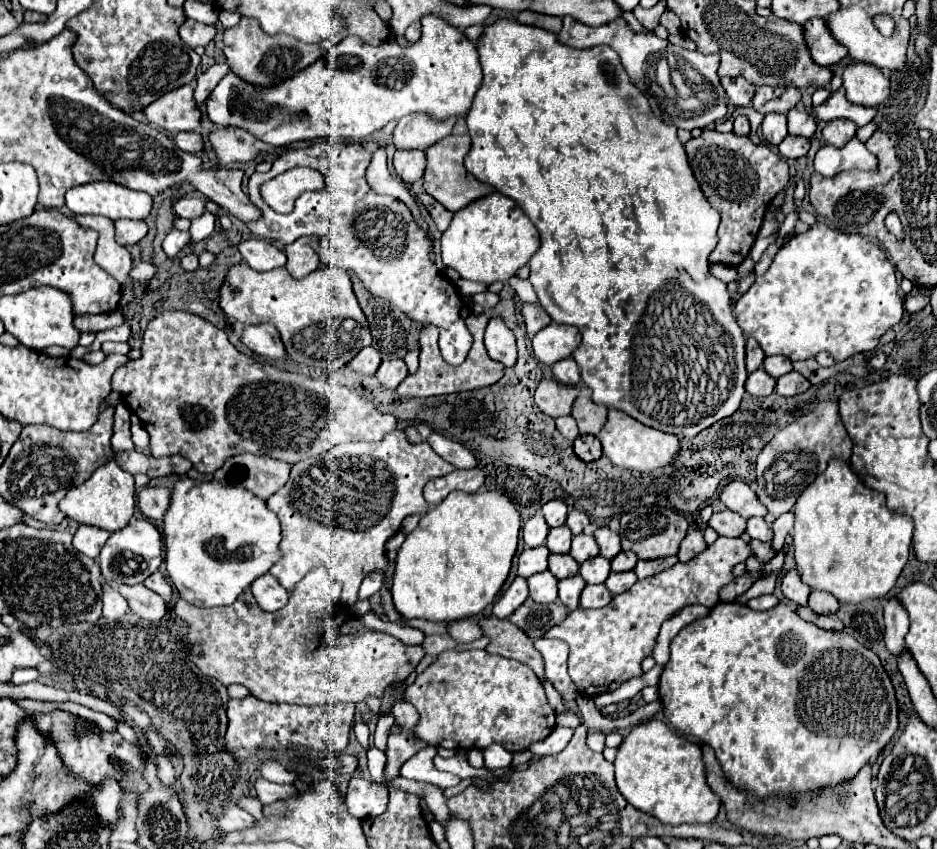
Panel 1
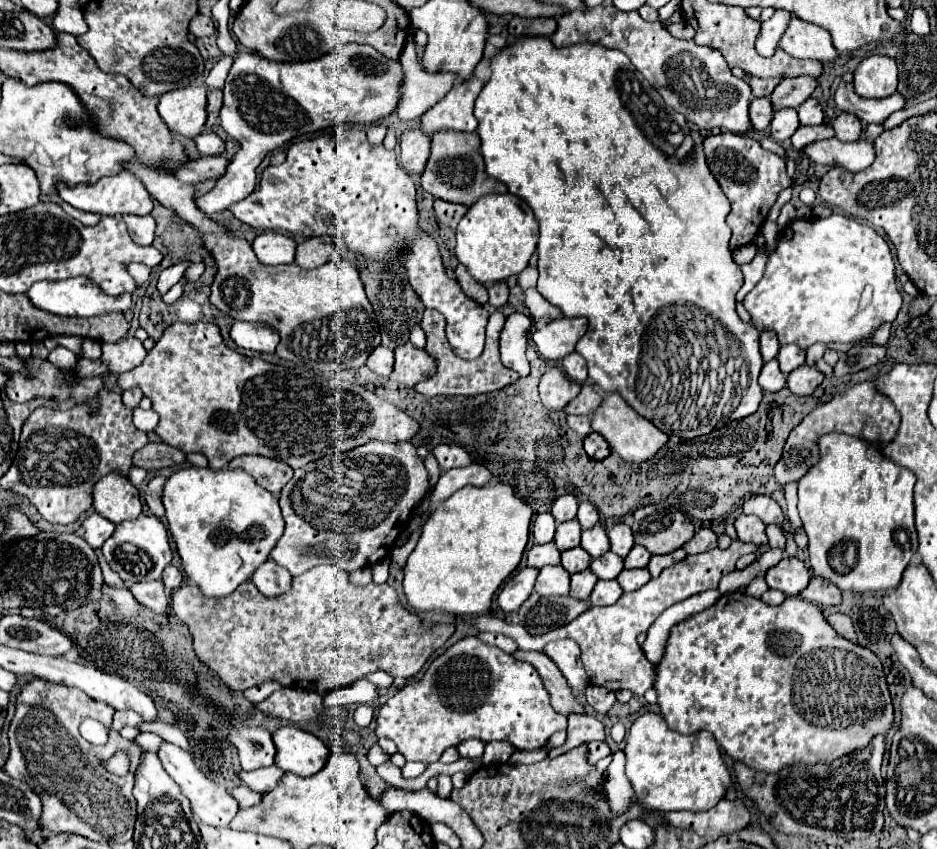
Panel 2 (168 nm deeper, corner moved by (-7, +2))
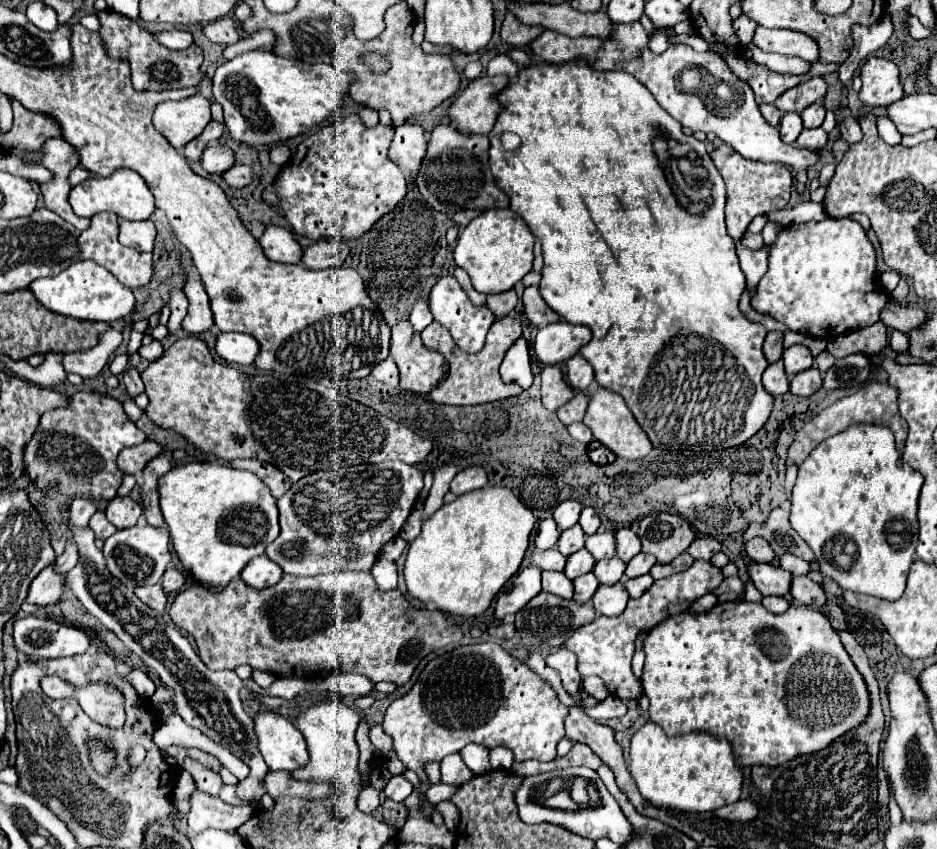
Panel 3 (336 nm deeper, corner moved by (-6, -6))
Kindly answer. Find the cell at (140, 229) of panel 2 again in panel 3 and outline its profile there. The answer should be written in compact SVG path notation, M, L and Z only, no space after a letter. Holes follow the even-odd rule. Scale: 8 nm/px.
M122 220L120 222L120 242L124 246L136 248L140 252L152 252L154 236L156 236L156 228L152 220L144 220L144 222Z

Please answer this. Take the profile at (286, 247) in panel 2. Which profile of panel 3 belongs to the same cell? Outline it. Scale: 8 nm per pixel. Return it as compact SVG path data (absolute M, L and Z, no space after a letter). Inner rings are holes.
M268 226L262 238L258 240L262 246L262 252L272 262L282 264L298 264L302 258L302 248L292 236L290 230L280 226Z

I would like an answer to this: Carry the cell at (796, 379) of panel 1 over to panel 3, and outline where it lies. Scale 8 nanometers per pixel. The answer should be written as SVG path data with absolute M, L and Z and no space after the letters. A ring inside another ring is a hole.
M814 366L804 372L798 372L790 380L790 392L796 396L812 396L820 388L822 388L822 376L820 376L820 370Z

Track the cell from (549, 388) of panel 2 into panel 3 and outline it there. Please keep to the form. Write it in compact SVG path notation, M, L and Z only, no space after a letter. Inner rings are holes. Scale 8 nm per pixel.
M544 366L540 374L542 374L542 404L546 410L556 412L574 398L574 392L566 384L560 366Z

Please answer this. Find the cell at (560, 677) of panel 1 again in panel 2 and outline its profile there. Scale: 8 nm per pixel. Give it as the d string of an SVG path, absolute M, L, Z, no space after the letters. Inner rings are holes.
M573 640L549 642L543 652L557 664L557 668L563 672L563 676L567 678L567 682L573 690L581 692L587 688L589 678L579 660L579 646Z

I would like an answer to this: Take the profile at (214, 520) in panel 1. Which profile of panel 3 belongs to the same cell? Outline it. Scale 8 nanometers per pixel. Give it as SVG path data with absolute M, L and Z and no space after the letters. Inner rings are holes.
M192 462L164 474L158 492L172 546L184 570L202 586L212 592L222 592L238 576L256 590L278 584L284 574L282 568L268 556L262 556L266 546L280 534L276 498L256 474L218 462Z

